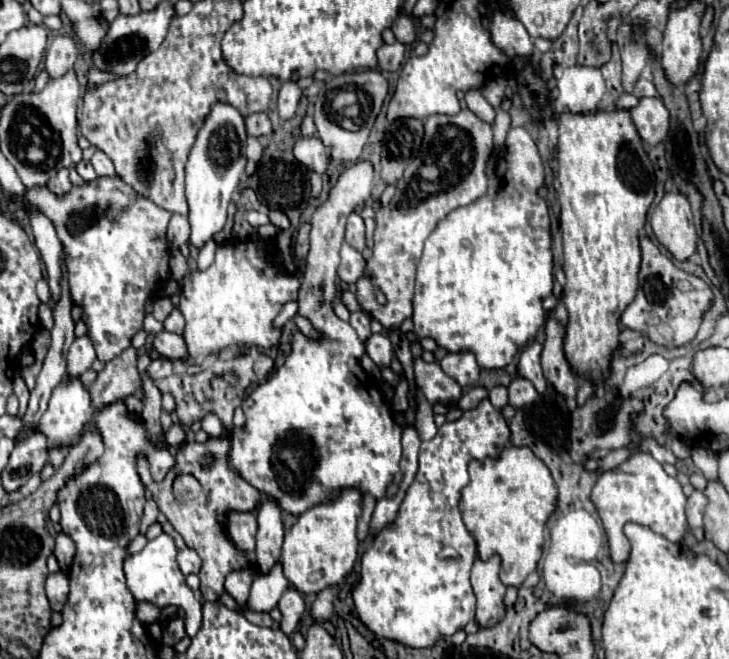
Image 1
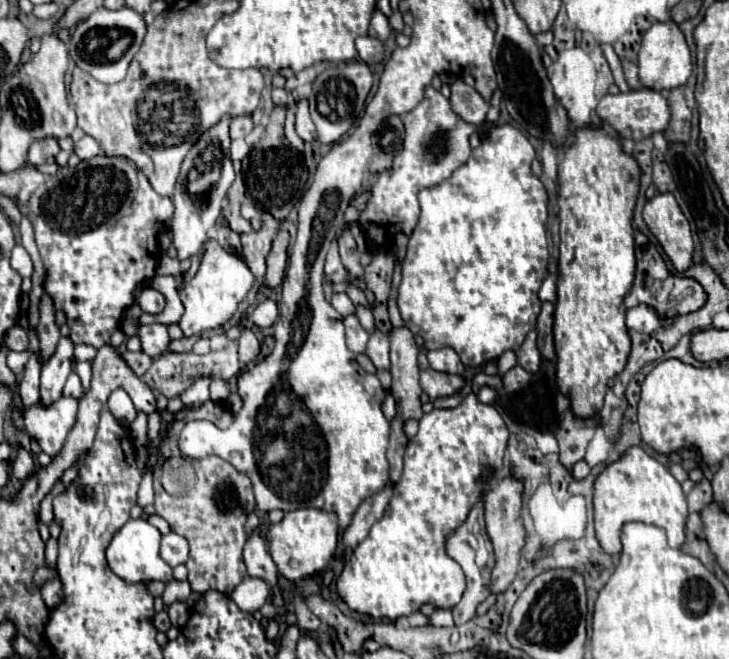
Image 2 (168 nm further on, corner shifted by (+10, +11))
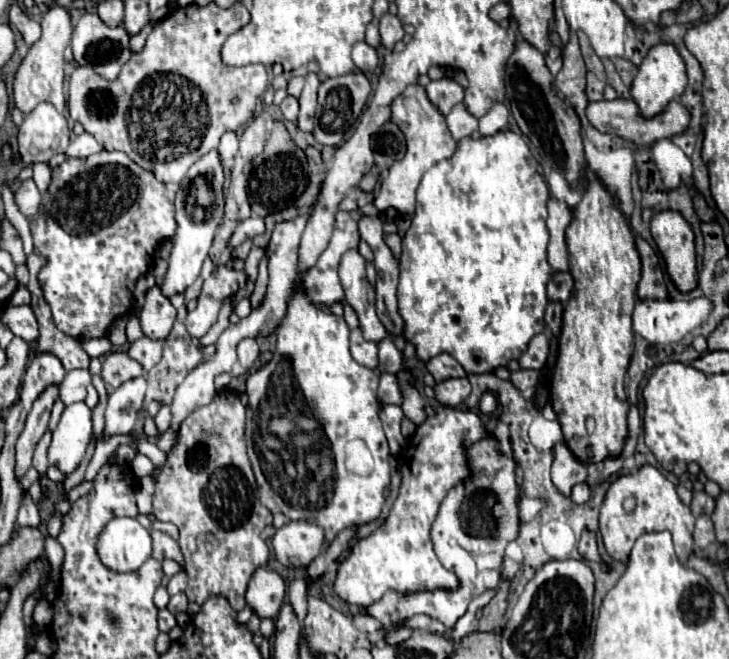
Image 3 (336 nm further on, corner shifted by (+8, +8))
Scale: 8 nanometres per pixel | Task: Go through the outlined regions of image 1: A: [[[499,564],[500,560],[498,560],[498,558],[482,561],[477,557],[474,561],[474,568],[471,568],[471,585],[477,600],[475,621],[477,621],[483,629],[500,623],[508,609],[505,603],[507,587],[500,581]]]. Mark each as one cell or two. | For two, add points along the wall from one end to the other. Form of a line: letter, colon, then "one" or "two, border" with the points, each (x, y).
A: one

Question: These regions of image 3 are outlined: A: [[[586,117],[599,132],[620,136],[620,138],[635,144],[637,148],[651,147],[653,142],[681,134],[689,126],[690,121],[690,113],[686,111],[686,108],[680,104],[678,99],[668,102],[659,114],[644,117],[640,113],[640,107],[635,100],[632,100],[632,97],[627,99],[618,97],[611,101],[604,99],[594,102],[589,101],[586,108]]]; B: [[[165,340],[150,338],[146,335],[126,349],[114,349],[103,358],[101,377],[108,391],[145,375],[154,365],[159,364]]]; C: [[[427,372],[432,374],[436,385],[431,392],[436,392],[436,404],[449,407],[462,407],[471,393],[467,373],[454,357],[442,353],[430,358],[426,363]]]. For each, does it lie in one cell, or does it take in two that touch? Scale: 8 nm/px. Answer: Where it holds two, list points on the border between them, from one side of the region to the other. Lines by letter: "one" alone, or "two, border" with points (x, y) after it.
A: one
B: two, border (126, 349), (135, 359), (145, 370)
C: two, border (466, 377), (448, 377), (436, 383)

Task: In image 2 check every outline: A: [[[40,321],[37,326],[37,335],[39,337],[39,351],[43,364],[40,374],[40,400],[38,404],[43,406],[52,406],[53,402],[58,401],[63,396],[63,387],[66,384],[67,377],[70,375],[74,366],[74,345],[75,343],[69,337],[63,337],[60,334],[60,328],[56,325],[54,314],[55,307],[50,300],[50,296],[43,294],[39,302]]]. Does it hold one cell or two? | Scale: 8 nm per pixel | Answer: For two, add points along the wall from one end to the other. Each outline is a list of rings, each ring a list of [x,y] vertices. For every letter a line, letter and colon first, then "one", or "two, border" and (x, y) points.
A: two, border (60, 335), (54, 352), (43, 364)

